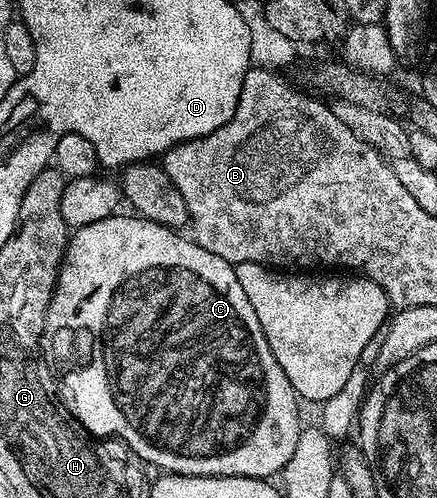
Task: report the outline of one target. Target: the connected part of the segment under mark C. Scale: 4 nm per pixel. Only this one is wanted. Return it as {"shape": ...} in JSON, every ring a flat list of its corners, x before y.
{"shape":[[115,212,110,218,95,220,95,224,79,226,72,231,45,313,43,334,47,339,47,350,53,353,55,366,57,361,59,382,71,399,71,409,90,435,114,434,138,454,142,463,157,464,162,471,170,474,193,474,197,478,210,478,227,476,230,470,245,470,245,466,237,466,237,458,233,458,233,466,229,466,225,450,229,450,229,446,237,446,237,442,241,442,241,434,249,430,249,422,257,418,257,410,253,410,253,398,257,398,257,390,261,390,261,378,269,374,269,378,265,378,265,382,269,382,269,398,277,398,277,394,281,394,281,398,289,398,289,410,293,410,293,405,299,402,297,393,291,388,283,368,279,368,263,336,263,328,259,328,259,316,255,316,255,308,251,308,243,293,239,276,235,276,233,271,234,263,215,256,215,252,207,252,207,248,203,248,192,237,184,238,184,233,140,216,128,218,121,213]]}

